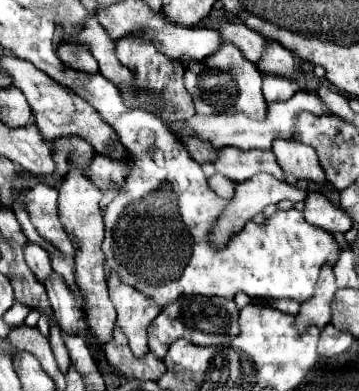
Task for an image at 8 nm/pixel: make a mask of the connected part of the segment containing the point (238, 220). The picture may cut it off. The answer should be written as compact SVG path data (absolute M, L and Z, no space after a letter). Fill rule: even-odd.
M257 173L257 175L253 175L251 179L247 179L243 183L235 183L235 195L233 195L233 199L227 205L227 209L223 211L223 215L217 219L217 223L213 227L213 231L219 233L215 247L223 247L223 243L227 243L229 237L235 231L239 231L239 227L243 227L247 221L251 221L267 205L277 205L279 201L285 201L285 199L289 199L293 203L295 201L303 201L307 197L307 193L309 193L307 189L299 189L299 187L289 185L285 181L279 181L279 179L275 179L273 175L267 175L267 173Z

